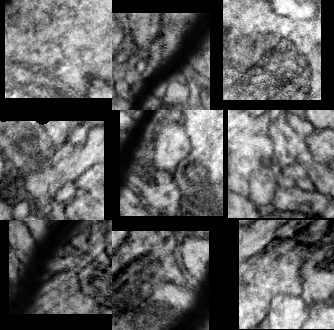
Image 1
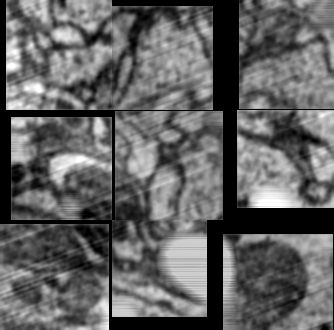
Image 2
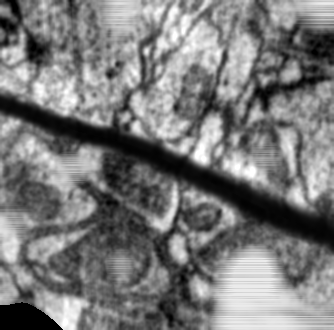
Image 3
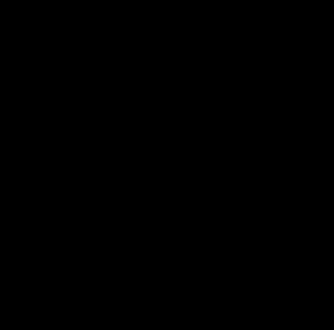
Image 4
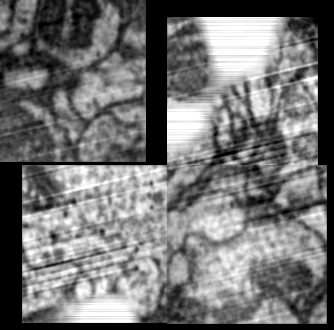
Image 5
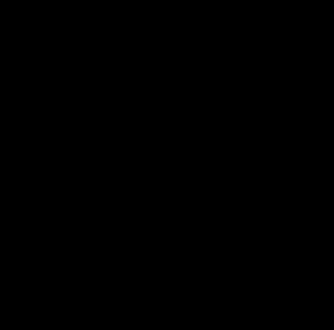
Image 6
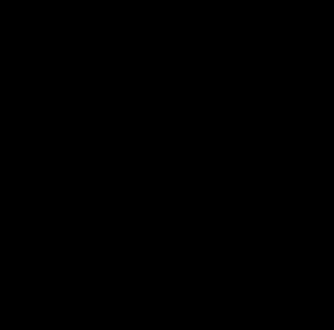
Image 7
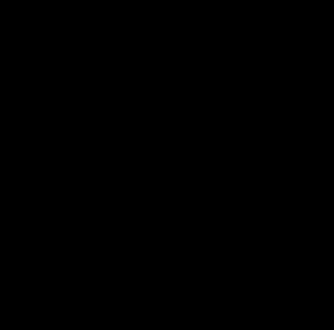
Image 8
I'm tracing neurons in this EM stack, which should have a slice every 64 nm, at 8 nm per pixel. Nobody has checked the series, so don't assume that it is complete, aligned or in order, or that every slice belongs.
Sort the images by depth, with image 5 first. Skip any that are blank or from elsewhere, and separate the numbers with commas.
5, 3, 2, 1

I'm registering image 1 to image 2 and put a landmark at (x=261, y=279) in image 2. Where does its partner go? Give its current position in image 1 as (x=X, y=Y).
(x=261, y=71)

